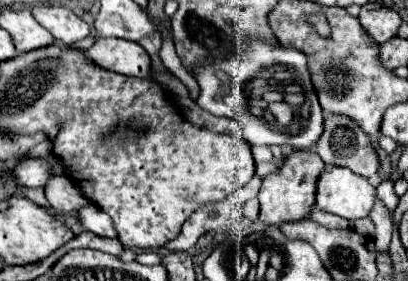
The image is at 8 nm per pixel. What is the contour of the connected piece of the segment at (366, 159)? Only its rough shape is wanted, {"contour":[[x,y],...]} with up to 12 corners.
{"contour":[[325,115],[315,151],[327,165],[371,177],[379,157],[347,115]]}

